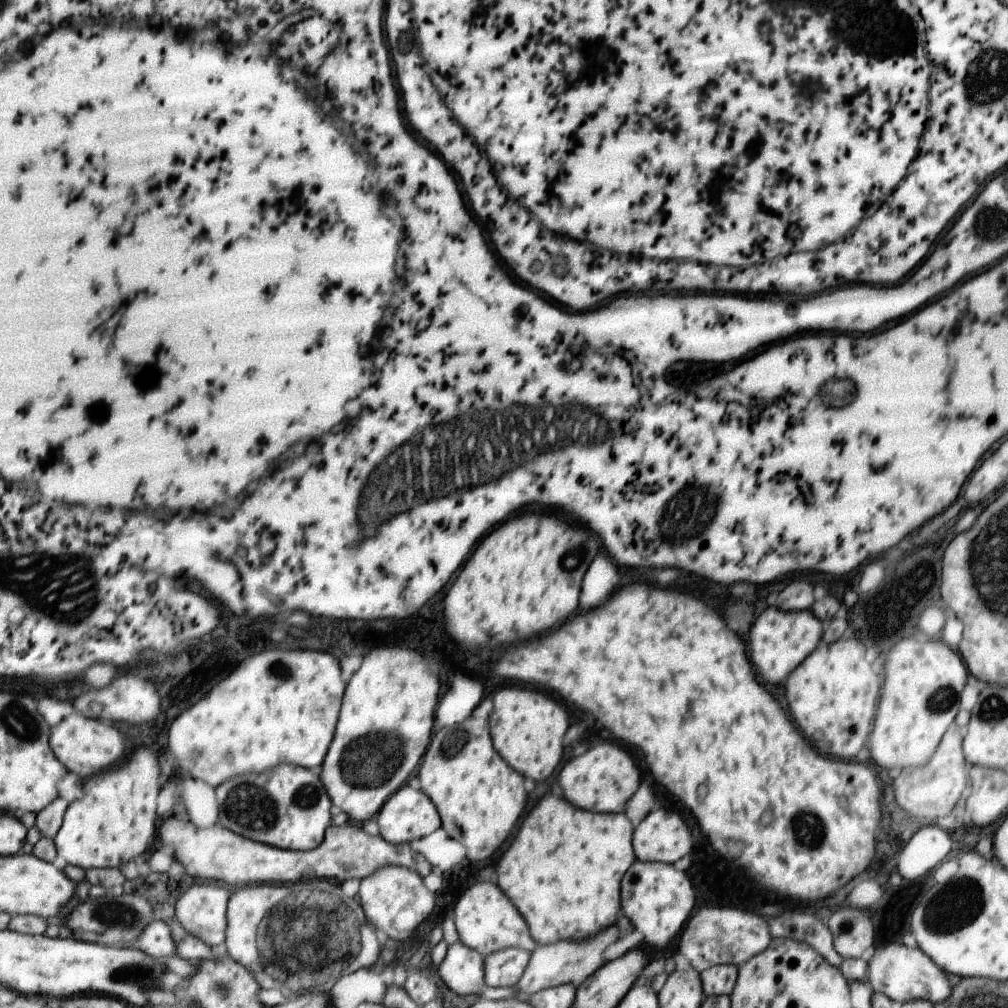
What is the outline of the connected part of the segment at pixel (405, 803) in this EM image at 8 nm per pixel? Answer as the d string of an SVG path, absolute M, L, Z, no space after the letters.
M405 785L400 791L393 794L384 803L384 806L375 813L373 820L377 820L379 837L387 841L388 844L409 843L439 828L437 808L435 808L432 800L425 796L425 793L421 790L415 790L409 785Z

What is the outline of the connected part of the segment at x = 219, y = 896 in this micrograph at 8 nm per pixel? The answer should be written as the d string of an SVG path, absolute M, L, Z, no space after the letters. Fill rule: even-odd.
M197 884L193 886L176 905L177 921L185 928L185 931L208 946L224 948L228 936L228 907L232 900L232 894L217 884Z

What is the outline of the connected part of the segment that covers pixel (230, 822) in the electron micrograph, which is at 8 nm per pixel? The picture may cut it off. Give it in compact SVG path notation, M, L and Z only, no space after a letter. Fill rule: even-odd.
M283 764L281 768L273 768L263 774L243 774L225 782L223 788L217 790L221 822L229 830L264 844L293 851L315 850L323 844L325 832L333 824L331 812L335 812L325 788L317 772L301 766ZM269 828L271 836L265 836Z

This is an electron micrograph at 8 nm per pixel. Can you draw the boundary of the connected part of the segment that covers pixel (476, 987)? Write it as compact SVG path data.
M455 942L437 967L441 982L459 996L478 994L484 988L484 960L471 948Z

